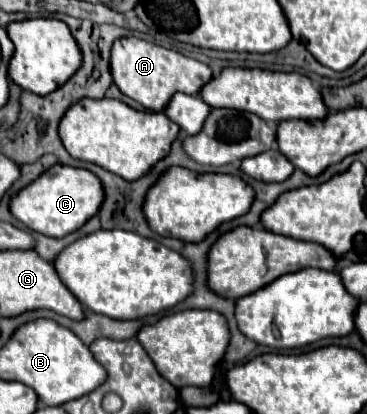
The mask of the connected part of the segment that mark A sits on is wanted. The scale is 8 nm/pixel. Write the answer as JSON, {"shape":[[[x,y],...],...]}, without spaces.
{"shape":[[[122,37],[112,43],[110,75],[114,85],[118,85],[118,89],[126,97],[138,101],[150,111],[162,111],[176,91],[196,95],[200,87],[210,81],[212,71],[204,63],[192,57],[186,57],[178,51],[148,43],[138,37]]]}

